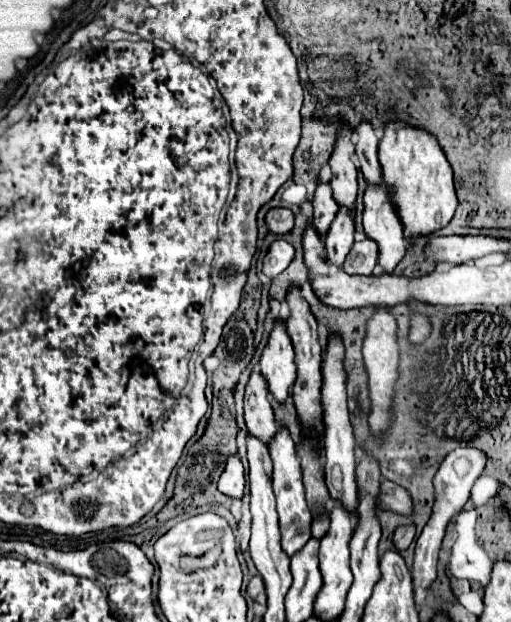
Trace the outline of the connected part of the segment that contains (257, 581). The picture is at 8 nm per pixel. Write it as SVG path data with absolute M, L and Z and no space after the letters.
M259 575L251 577L251 581L247 585L247 595L257 603L265 603L265 587L263 587L263 579Z

